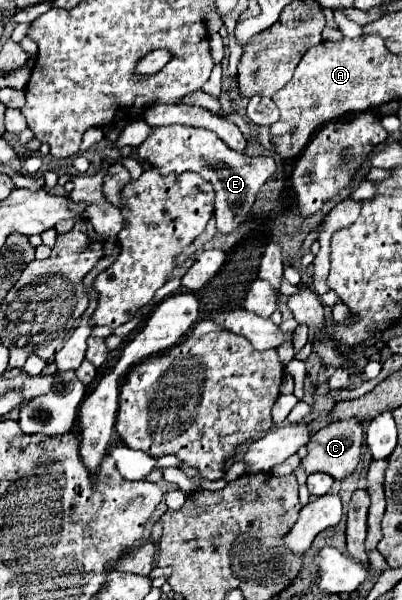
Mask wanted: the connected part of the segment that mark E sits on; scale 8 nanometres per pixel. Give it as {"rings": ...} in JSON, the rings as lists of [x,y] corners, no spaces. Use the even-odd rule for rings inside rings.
{"rings":[[[159,126],[153,128],[149,138],[135,148],[135,152],[147,160],[151,166],[159,168],[163,174],[171,172],[185,172],[189,168],[191,172],[197,172],[201,178],[209,180],[215,188],[215,218],[217,218],[217,230],[223,234],[231,234],[241,222],[249,218],[253,200],[261,186],[269,180],[269,176],[275,172],[277,164],[271,156],[247,156],[243,152],[237,152],[229,148],[215,132],[205,128],[193,128],[193,126]]]}

